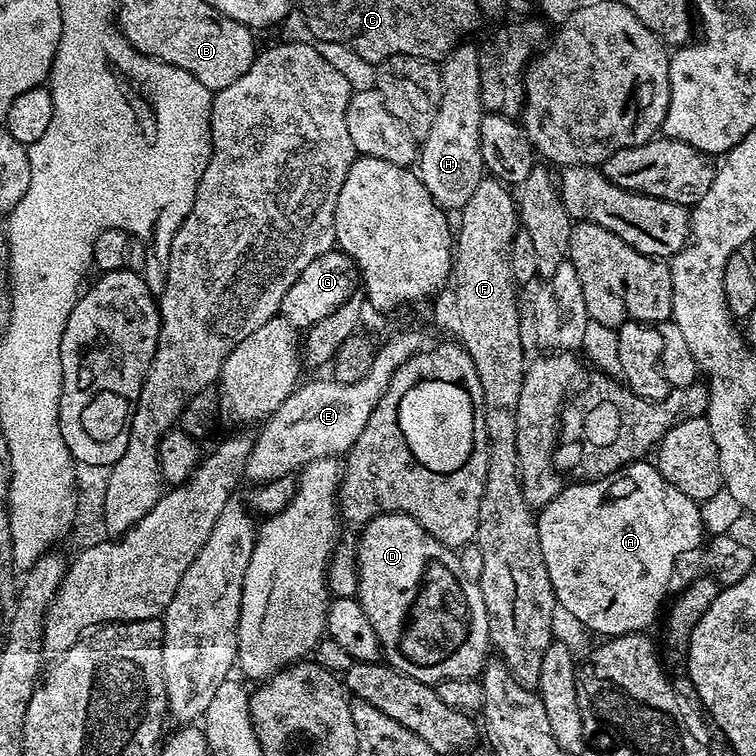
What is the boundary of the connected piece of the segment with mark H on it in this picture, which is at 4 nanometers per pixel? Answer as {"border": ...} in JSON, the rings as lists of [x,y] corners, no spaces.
{"border":[[[468,43],[457,44],[439,65],[442,98],[428,135],[418,148],[418,175],[422,186],[426,186],[436,205],[445,210],[464,208],[486,176],[480,149],[480,123],[486,114],[480,100],[480,54],[475,43]]]}

